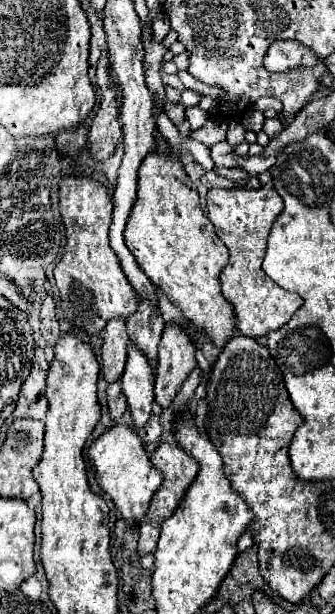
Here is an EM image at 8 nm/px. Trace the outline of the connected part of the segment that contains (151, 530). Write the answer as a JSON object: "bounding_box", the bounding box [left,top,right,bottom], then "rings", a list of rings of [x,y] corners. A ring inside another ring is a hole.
{"bounding_box":[138,443,198,555],"rings":[[[160,443],[160,447],[150,455],[152,465],[164,475],[164,483],[160,485],[160,489],[154,493],[150,509],[146,513],[146,517],[140,521],[140,539],[138,539],[138,553],[150,555],[156,551],[156,543],[160,537],[160,525],[162,521],[166,521],[168,517],[174,515],[174,511],[180,507],[180,501],[188,489],[188,483],[194,481],[196,473],[198,473],[198,463],[194,457],[190,457],[184,449],[180,449],[178,445],[170,445],[170,443]]]}

